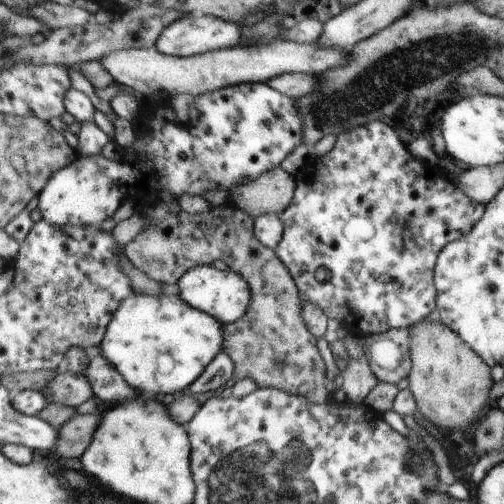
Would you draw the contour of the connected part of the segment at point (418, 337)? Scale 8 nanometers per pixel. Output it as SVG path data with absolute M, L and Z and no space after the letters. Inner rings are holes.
M423 319L420 323L408 330L408 349L410 352L410 369L408 370L407 389L414 398L416 410L436 428L453 428L463 430L471 424L477 414L481 412L481 406L487 402L487 392L491 388L489 378L489 366L481 360L447 325L437 319Z

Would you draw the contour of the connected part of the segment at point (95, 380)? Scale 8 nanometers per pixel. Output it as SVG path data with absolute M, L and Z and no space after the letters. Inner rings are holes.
M99 349L88 351L91 358L89 366L83 374L91 383L94 397L97 397L112 406L131 400L137 396L137 392L126 381L116 366L101 353Z

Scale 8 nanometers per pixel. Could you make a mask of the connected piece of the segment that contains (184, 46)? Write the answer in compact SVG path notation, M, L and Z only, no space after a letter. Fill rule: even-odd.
M186 14L163 30L156 47L159 52L176 57L190 57L219 49L242 47L242 26L219 20L213 15Z

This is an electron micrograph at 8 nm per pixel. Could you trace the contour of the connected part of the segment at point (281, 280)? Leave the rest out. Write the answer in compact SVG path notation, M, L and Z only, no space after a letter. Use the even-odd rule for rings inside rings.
M161 200L151 204L151 208L144 210L143 214L150 220L150 224L133 242L126 244L124 253L133 266L143 271L149 278L161 283L178 284L188 270L203 265L209 266L217 260L222 260L228 270L248 280L252 288L252 302L248 314L236 323L223 325L224 351L234 360L235 381L253 379L261 389L273 388L282 391L289 390L289 386L293 386L291 393L306 397L310 403L331 399L332 391L325 388L327 376L325 376L325 362L317 348L318 338L308 329L304 321L302 315L304 304L296 280L280 256L276 255L275 250L265 246L256 237L255 218L234 205L211 206L208 213L199 216L192 216L185 211L173 216ZM275 358L282 360L283 366L279 366Z

